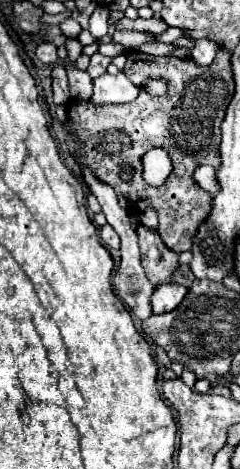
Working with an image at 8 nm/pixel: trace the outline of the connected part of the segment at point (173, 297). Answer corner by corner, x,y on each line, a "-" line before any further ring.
160,284
152,294
152,310
154,314
164,314
174,310
186,296
186,288
180,284

